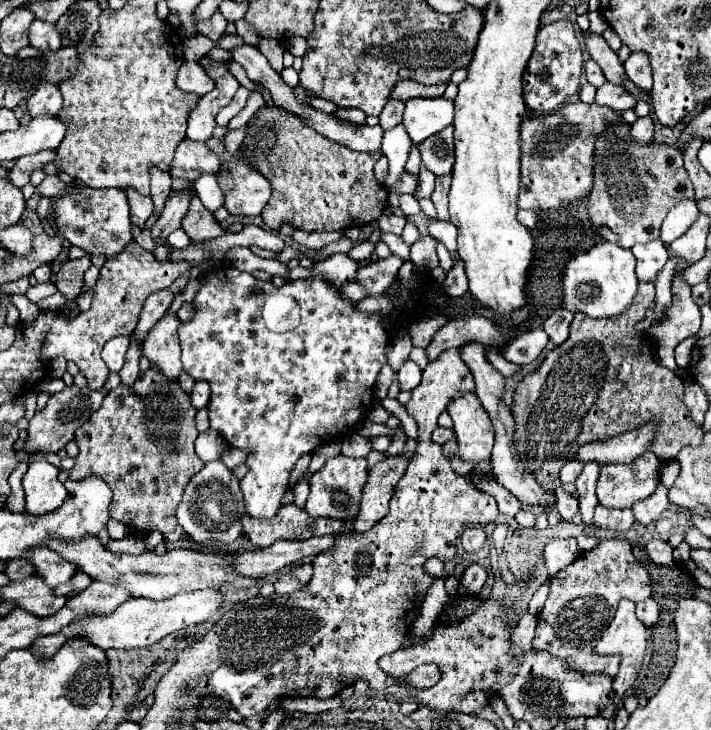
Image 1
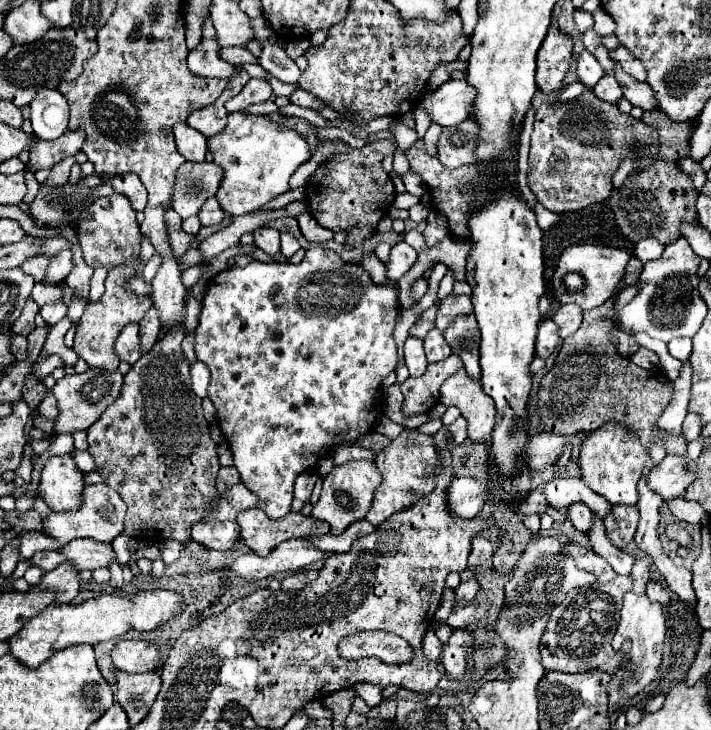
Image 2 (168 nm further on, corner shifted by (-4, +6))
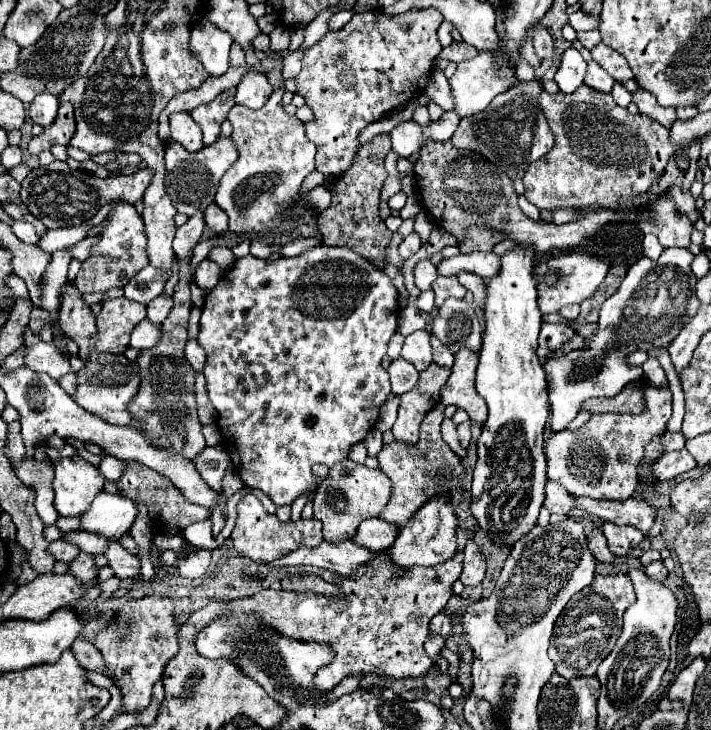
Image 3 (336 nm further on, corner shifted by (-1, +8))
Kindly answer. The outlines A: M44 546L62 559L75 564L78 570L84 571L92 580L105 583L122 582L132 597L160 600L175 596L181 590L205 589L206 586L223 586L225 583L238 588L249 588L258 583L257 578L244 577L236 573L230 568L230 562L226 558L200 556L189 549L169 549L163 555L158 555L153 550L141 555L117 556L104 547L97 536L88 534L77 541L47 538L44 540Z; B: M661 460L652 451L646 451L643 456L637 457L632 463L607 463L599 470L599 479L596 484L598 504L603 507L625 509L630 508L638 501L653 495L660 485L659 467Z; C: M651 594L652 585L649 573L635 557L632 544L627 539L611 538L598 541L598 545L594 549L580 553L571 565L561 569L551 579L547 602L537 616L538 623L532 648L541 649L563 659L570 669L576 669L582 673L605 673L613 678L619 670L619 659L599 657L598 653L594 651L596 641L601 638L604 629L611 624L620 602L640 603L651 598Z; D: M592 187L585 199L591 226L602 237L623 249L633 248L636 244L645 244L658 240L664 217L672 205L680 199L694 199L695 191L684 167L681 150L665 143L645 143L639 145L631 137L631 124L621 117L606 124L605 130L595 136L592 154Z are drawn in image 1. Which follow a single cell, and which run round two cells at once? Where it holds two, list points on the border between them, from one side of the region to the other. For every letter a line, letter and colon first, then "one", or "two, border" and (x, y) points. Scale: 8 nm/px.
A: one
B: one
C: one
D: one

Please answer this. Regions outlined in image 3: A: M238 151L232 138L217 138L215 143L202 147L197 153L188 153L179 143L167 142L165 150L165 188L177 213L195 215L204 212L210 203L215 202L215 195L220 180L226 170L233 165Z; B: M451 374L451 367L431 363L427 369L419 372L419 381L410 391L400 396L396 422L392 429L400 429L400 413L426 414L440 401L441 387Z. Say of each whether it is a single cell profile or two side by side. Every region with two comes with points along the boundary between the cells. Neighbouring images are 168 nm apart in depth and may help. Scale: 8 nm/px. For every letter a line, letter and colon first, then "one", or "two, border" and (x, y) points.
A: one
B: one

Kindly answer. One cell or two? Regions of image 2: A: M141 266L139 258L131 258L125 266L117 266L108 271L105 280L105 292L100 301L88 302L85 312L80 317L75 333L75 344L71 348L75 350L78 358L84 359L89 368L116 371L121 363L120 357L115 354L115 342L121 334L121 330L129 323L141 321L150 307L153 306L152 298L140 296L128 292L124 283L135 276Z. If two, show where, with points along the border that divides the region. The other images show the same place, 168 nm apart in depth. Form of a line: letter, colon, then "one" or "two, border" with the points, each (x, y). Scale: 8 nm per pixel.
A: one

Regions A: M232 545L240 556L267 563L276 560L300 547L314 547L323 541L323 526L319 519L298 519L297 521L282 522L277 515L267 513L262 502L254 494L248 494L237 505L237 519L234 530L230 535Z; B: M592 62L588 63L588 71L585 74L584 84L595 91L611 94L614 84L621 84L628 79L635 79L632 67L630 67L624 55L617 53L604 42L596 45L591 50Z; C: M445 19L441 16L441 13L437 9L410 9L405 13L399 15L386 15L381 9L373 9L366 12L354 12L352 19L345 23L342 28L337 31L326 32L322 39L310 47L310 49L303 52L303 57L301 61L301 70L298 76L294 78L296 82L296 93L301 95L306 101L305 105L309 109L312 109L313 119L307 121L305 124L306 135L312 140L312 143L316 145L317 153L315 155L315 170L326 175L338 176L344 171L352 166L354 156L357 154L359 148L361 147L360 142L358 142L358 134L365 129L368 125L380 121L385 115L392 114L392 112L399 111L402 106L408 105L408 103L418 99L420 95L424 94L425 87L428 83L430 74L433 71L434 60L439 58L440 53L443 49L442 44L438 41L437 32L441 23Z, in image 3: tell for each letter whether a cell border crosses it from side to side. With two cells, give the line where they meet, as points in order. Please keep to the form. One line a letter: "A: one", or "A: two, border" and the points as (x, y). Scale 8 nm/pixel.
A: one
B: two, border (593, 60), (605, 70), (616, 82)
C: one

